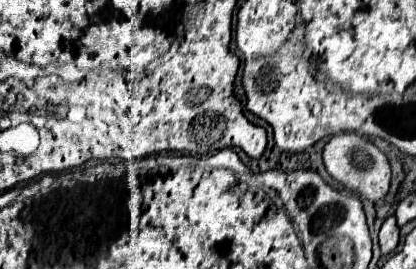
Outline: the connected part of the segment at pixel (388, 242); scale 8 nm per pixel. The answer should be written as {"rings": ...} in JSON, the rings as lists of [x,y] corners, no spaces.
{"rings":[[[387,217],[381,231],[379,231],[379,245],[381,253],[393,253],[399,243],[399,227],[395,217]]]}

